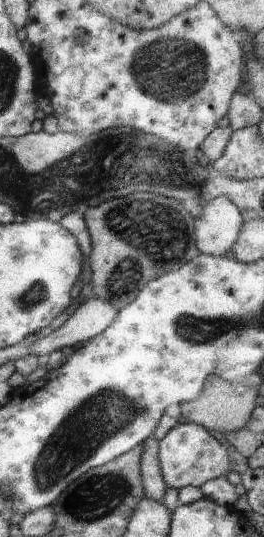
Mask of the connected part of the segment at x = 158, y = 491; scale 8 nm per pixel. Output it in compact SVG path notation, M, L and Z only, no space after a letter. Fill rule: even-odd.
M152 436L147 438L142 445L142 483L143 486L146 486L147 498L153 498L155 502L161 502L164 500L165 492L168 489L168 486L165 484L163 474L161 474L161 465L158 457L158 440Z

